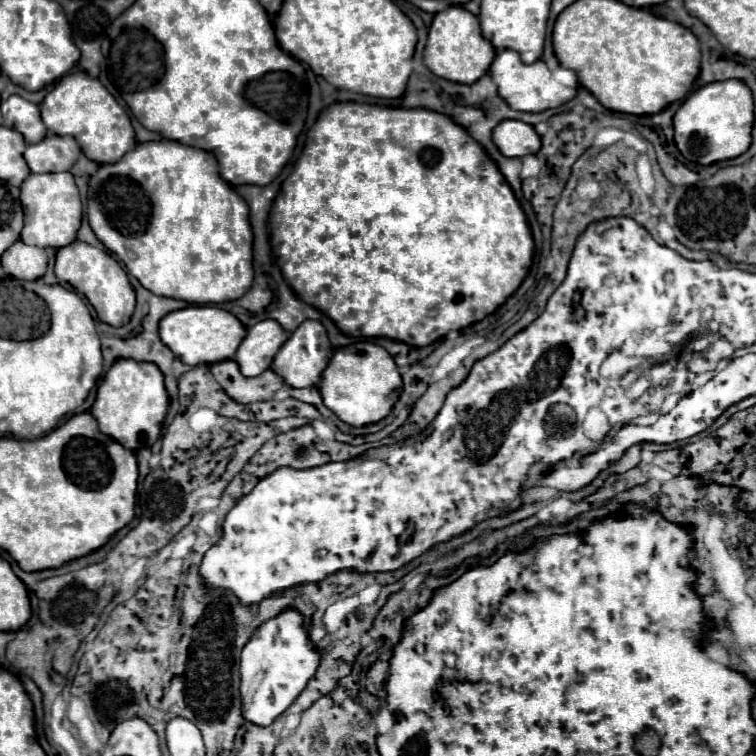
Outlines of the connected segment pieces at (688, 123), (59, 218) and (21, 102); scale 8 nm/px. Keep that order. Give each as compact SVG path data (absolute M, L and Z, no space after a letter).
M739 79L715 81L693 91L673 117L675 145L687 161L711 165L717 161L735 159L751 145L753 127L753 97L751 89Z
M31 173L21 185L21 203L25 209L25 227L21 241L35 247L65 247L75 241L83 219L83 205L71 173Z
M11 95L7 101L1 103L1 111L3 111L3 121L5 121L3 125L19 131L27 139L27 145L39 143L45 137L47 129L41 121L39 107L35 103L19 95Z

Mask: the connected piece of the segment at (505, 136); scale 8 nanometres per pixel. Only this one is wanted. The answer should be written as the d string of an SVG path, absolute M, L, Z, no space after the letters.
M507 119L493 129L493 143L505 157L525 157L539 151L541 137L535 133L533 125Z

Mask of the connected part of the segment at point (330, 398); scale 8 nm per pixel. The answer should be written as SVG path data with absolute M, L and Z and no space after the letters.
M359 341L335 351L327 371L321 375L319 391L323 395L323 403L345 423L353 427L377 423L389 415L395 401L401 393L401 375L393 357L379 345Z

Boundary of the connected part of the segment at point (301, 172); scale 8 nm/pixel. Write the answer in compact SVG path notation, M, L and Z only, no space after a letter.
M333 103L325 107L315 125L307 131L307 141L301 157L295 163L293 173L283 181L279 195L275 197L275 219L273 207L269 215L269 227L275 237L273 251L279 257L279 265L291 289L305 303L323 309L335 325L351 337L389 337L411 347L425 347L445 337L449 331L465 329L477 323L501 307L509 295L517 291L525 279L533 261L533 237L521 205L517 203L509 183L497 169L497 165L485 155L483 147L471 137L461 137L463 127L457 125L449 115L431 109L405 107L379 107L367 103Z

